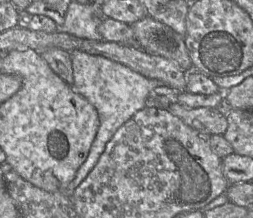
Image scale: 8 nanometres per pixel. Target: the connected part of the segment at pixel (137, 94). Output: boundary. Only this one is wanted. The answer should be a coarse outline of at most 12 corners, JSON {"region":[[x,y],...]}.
{"region":[[69,53],[71,86],[96,108],[99,129],[62,192],[71,198],[108,141],[165,86],[122,63]]}

